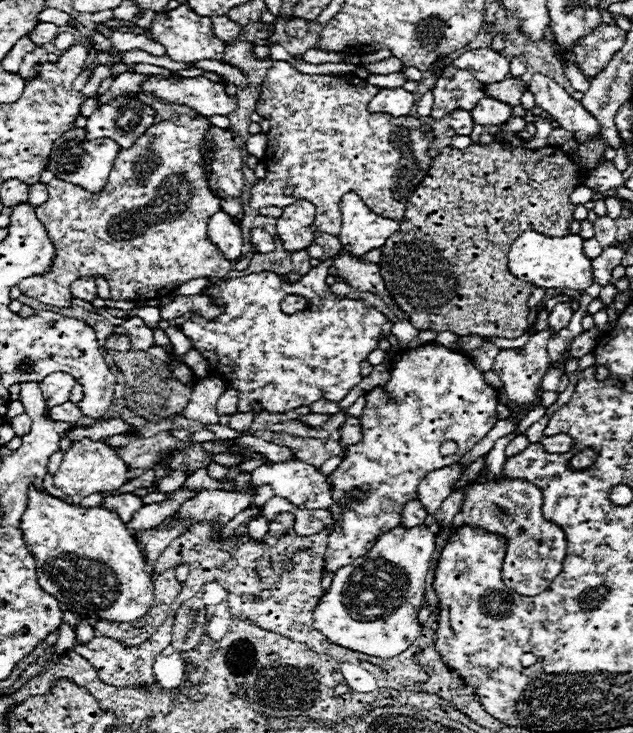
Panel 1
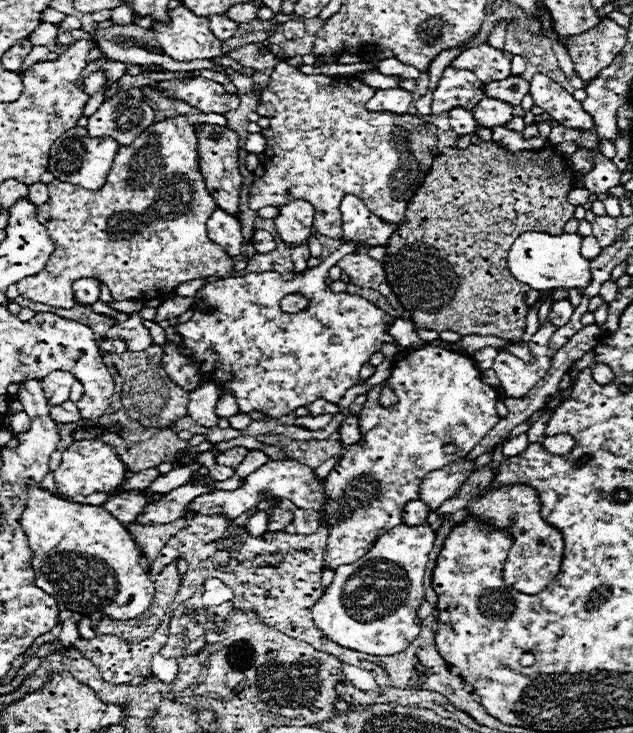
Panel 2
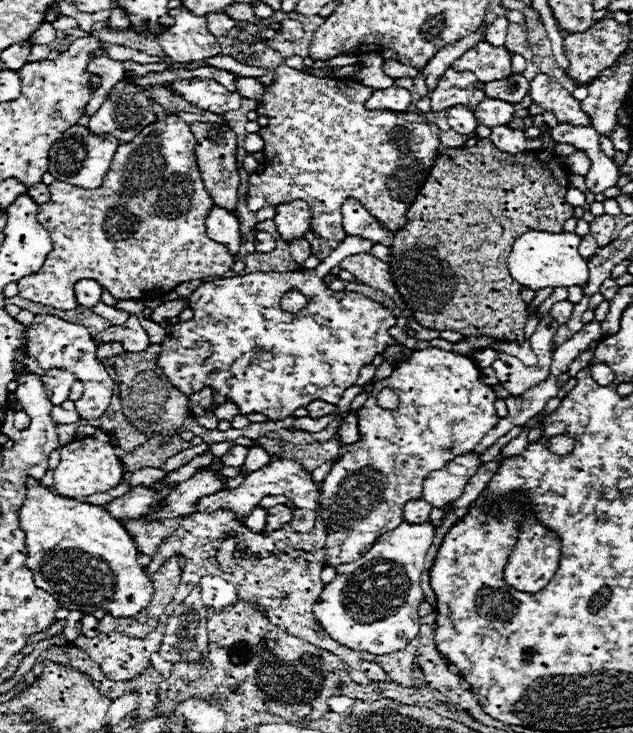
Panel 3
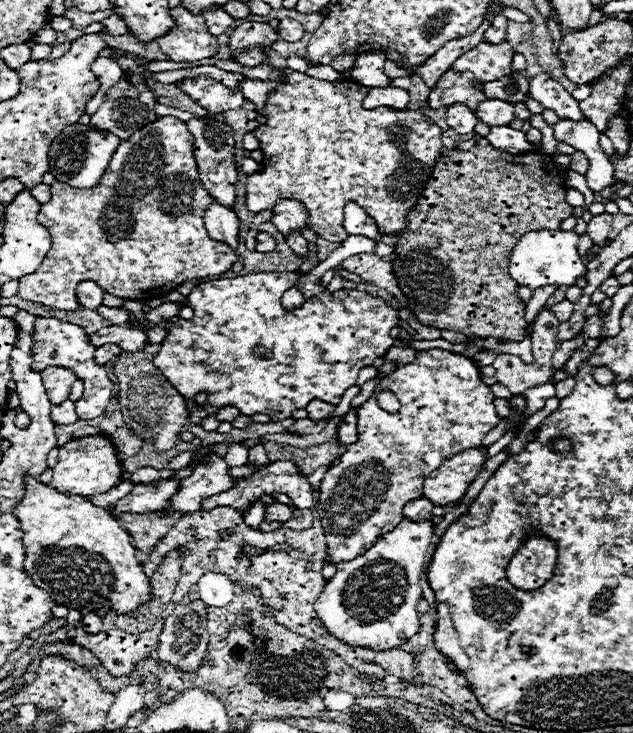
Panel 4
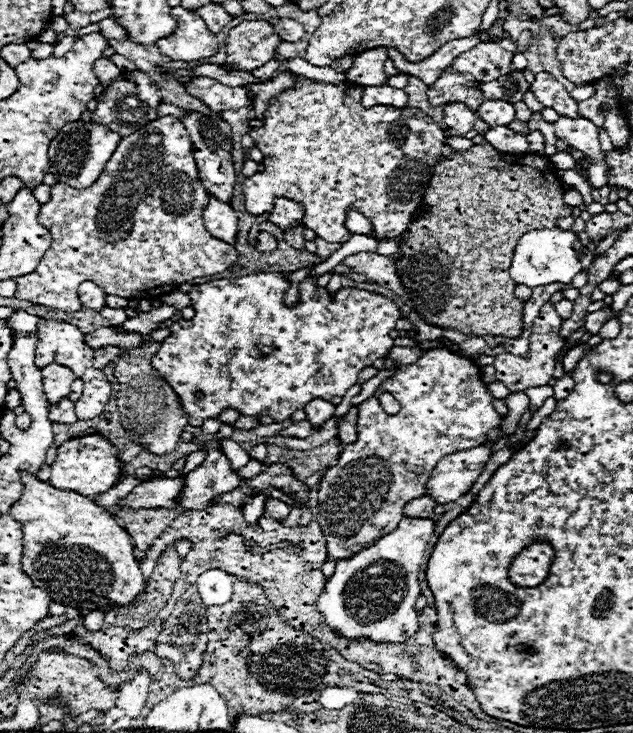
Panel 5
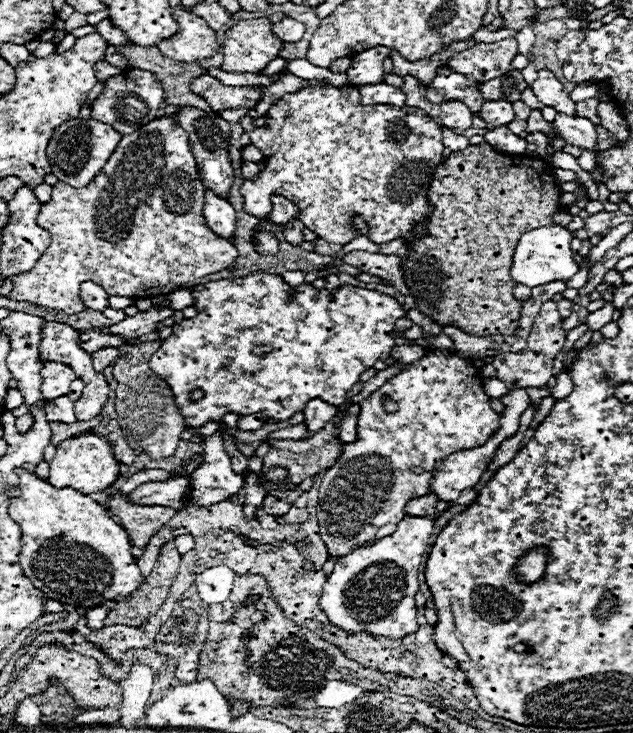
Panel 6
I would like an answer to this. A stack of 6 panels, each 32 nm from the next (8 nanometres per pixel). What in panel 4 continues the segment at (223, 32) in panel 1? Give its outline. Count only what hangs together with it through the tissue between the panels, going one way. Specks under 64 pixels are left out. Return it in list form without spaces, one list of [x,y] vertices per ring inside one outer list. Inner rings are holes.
[[[208,8],[202,12],[204,20],[206,20],[206,26],[212,34],[222,34],[230,24],[232,24],[232,16],[228,16],[222,8]]]

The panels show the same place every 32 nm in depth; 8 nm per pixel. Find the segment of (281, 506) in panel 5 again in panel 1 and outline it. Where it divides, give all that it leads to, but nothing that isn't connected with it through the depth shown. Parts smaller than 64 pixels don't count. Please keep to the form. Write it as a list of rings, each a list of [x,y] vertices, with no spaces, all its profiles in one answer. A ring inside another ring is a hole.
[[[280,512],[272,522],[270,522],[270,534],[284,534],[290,526],[294,524],[294,514],[292,512]]]

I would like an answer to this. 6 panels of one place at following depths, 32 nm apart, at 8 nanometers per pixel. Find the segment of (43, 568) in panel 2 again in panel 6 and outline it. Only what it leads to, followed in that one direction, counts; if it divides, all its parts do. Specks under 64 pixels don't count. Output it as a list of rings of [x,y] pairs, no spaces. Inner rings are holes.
[[[16,468],[18,474],[18,488],[20,496],[10,498],[8,514],[10,518],[20,526],[22,530],[22,550],[20,550],[20,566],[26,578],[42,590],[48,598],[54,598],[62,604],[70,606],[84,606],[84,608],[94,608],[98,604],[130,596],[140,582],[140,570],[134,564],[132,556],[132,544],[126,534],[126,530],[112,518],[112,514],[100,506],[96,500],[92,500],[88,494],[82,494],[74,488],[54,488],[46,480],[34,476],[28,470]]]

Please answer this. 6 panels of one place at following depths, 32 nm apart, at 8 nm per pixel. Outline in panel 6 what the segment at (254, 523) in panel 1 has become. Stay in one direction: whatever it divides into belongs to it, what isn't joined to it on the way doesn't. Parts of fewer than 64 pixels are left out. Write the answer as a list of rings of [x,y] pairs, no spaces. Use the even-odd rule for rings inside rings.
[[[250,472],[244,480],[246,480],[246,516],[254,518],[258,514],[258,508],[264,500],[264,488],[260,488],[258,484],[260,472]]]

